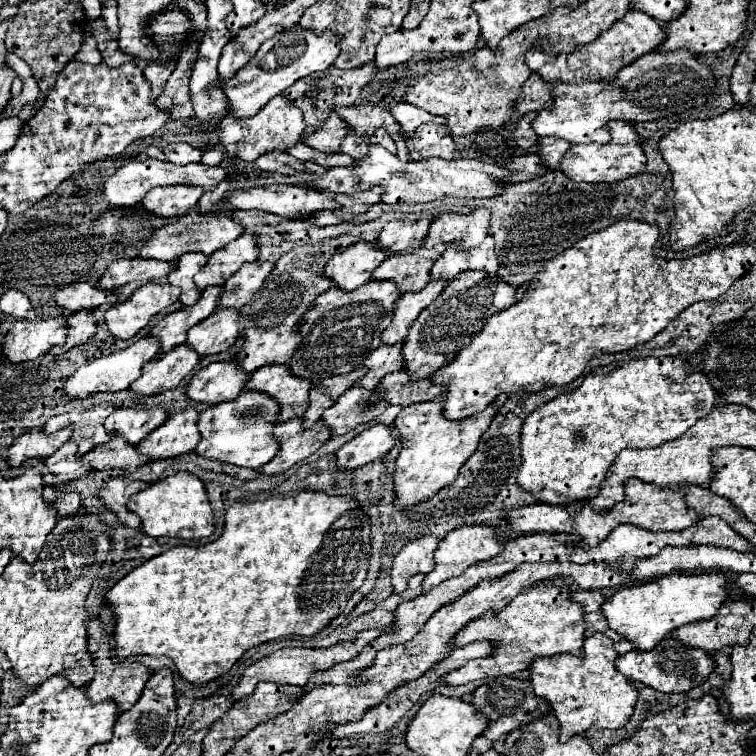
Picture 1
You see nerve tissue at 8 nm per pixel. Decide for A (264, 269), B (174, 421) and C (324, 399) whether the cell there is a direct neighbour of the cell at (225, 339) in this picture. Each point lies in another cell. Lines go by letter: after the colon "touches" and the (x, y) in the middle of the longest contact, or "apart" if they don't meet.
A: touches (229, 307)
B: apart
C: apart

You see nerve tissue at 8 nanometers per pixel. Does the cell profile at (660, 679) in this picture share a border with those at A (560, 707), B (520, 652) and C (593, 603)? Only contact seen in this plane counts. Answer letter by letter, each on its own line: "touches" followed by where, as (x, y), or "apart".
A: touches (621, 672)
B: apart
C: apart

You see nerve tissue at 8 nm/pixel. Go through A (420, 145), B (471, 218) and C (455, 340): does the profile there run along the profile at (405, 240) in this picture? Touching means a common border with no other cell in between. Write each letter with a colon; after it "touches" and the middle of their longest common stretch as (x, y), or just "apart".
A: apart
B: touches (427, 232)
C: apart

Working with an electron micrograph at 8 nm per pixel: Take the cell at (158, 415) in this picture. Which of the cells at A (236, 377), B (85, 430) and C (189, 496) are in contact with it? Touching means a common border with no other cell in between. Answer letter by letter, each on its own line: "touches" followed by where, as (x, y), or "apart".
A: apart
B: touches (105, 420)
C: apart

